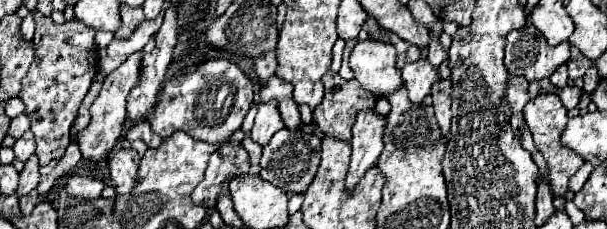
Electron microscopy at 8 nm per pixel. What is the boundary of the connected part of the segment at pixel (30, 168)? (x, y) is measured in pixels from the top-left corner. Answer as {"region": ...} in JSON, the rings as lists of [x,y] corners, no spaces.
{"region":[[[33,154],[33,156],[25,162],[25,168],[23,168],[21,174],[19,174],[17,194],[19,194],[19,196],[29,194],[33,188],[37,188],[39,178],[41,178],[41,176],[39,176],[39,162],[37,162],[37,156]]]}

